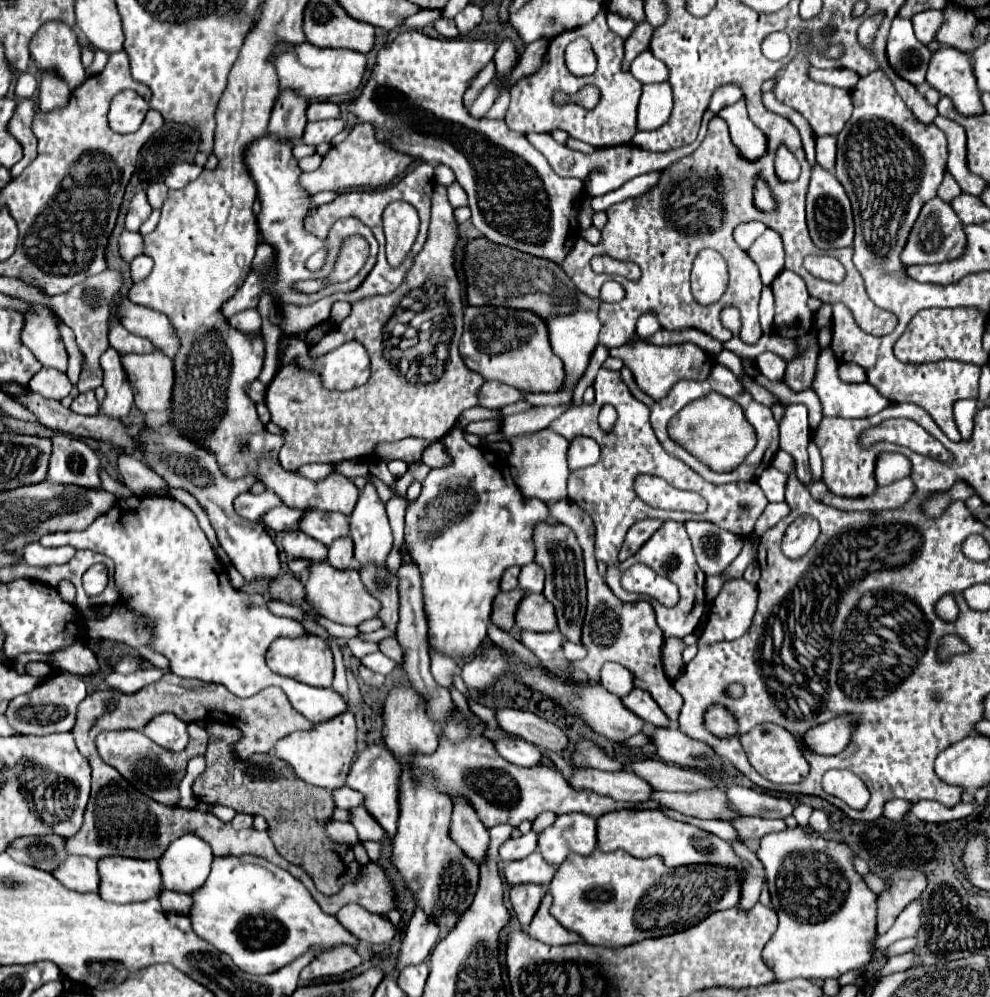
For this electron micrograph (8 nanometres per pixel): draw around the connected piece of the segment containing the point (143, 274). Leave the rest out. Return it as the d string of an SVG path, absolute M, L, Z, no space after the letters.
M138 255L132 263L130 263L130 277L134 283L144 281L152 271L152 259L146 255Z

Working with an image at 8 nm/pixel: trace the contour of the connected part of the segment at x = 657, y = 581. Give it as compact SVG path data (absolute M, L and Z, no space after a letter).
M641 563L624 571L620 575L620 583L622 583L622 587L626 587L626 591L644 593L644 595L660 601L664 607L674 607L680 599L678 587L670 579L654 573L650 567Z

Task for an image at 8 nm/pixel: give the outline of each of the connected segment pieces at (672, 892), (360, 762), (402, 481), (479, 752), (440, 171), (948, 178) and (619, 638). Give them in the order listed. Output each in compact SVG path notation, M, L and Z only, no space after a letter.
M594 849L590 855L570 853L550 883L554 897L550 913L590 945L620 947L678 933L714 911L736 907L742 895L740 879L740 871L710 863L670 869L662 857L636 859L626 851L602 853Z
M368 745L354 761L346 781L350 789L362 793L366 811L380 823L390 841L396 835L396 821L398 821L398 779L400 779L400 767L398 761L392 757L392 753L384 745Z
M416 461L416 463L412 463L410 467L408 467L408 471L398 479L398 491L404 495L406 493L406 487L408 487L408 483L412 483L412 479L418 479L418 481L422 481L426 475L428 475L428 471L430 471L430 467L428 465L424 465L422 461Z
M482 727L472 729L470 739L462 743L440 741L440 747L434 757L418 755L414 759L414 775L432 773L438 779L438 789L448 791L448 795L466 795L472 801L480 821L484 827L496 825L512 825L518 827L522 821L534 821L542 811L554 811L556 815L564 813L584 813L598 819L604 813L618 809L636 809L634 803L614 801L610 797L594 795L588 791L570 791L564 775L552 767L536 765L536 767L518 767L504 761L496 755L492 741L482 737Z
M442 163L436 167L434 177L436 177L436 181L438 181L440 185L446 185L446 187L454 181L454 173L450 171L450 167L446 167L446 165L442 165Z
M946 171L946 175L944 175L944 181L942 181L942 185L940 185L940 189L938 189L938 197L940 199L944 199L946 203L950 203L954 197L958 197L962 191L960 191L960 187L958 187L958 183L954 181L954 177Z
M562 499L562 503L550 505L550 519L560 519L562 523L566 523L576 533L576 539L584 551L586 585L588 585L588 613L586 613L584 627L582 627L582 643L584 643L588 655L584 661L572 663L572 669L578 673L584 673L592 683L596 683L600 667L606 661L624 665L634 675L634 687L646 689L654 697L654 701L660 705L660 709L668 715L670 723L674 725L678 719L678 713L682 709L682 697L674 691L672 681L664 675L664 669L662 669L660 651L662 651L664 637L662 637L660 627L656 625L652 605L648 601L624 603L610 591L610 587L606 587L606 581L600 577L600 573L596 569L594 523L588 513L578 509L572 501Z

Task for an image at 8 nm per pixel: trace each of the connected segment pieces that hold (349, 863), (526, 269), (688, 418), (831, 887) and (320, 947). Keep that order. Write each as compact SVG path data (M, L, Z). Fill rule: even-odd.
M208 723L206 731L210 735L206 749L206 769L192 783L192 791L199 802L206 805L226 805L238 813L264 815L268 821L268 833L278 849L278 853L294 865L300 865L314 881L320 893L332 895L342 889L344 883L356 877L358 863L346 847L334 845L324 825L332 817L334 801L330 791L314 785L306 785L302 779L286 767L274 755L254 755L250 761L238 761L230 753L230 745L240 737L240 731L228 723ZM270 817L270 819L268 819Z
M486 237L470 239L466 243L462 267L466 277L468 305L522 309L542 317L548 327L550 347L564 361L566 379L560 391L572 391L590 361L590 353L598 345L598 299L590 299L578 293L578 289L574 287L574 283L570 283L560 265L516 251L506 245L492 243Z
M710 393L686 405L674 419L670 419L668 431L676 443L682 443L682 447L686 447L698 459L704 459L704 463L710 465L714 471L730 471L738 467L756 443L754 429L746 423L742 409L738 409L738 405L732 399L726 399L718 393ZM718 425L720 429L728 431L718 431Z
M784 829L780 833L768 833L760 839L758 859L766 871L766 883L780 923L772 939L762 951L764 963L774 971L776 981L788 981L796 977L804 979L828 979L858 969L870 961L870 939L874 937L876 923L876 893L870 891L864 879L852 867L852 855L844 843L828 841L820 835L806 835L802 829Z
M242 855L216 857L212 861L212 871L206 883L190 895L194 903L188 917L192 921L194 931L202 939L218 947L222 953L230 955L236 967L240 967L246 973L256 973L256 975L272 973L284 967L286 963L294 961L298 955L302 955L310 947L314 947L316 953L322 953L328 947L334 947L338 943L350 943L352 947L360 947L360 941L352 939L352 935L338 923L336 917L326 915L296 877L292 877L288 871L272 865L266 859L252 857L248 863L242 863Z

